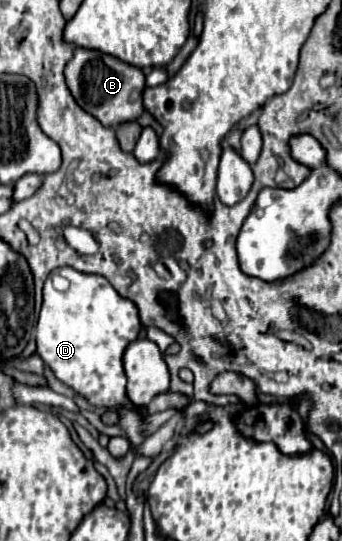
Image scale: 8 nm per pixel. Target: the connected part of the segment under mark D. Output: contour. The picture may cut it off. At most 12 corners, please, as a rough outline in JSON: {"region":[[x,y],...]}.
{"region":[[49,274],[36,354],[92,406],[134,408],[136,304],[106,278]]}

